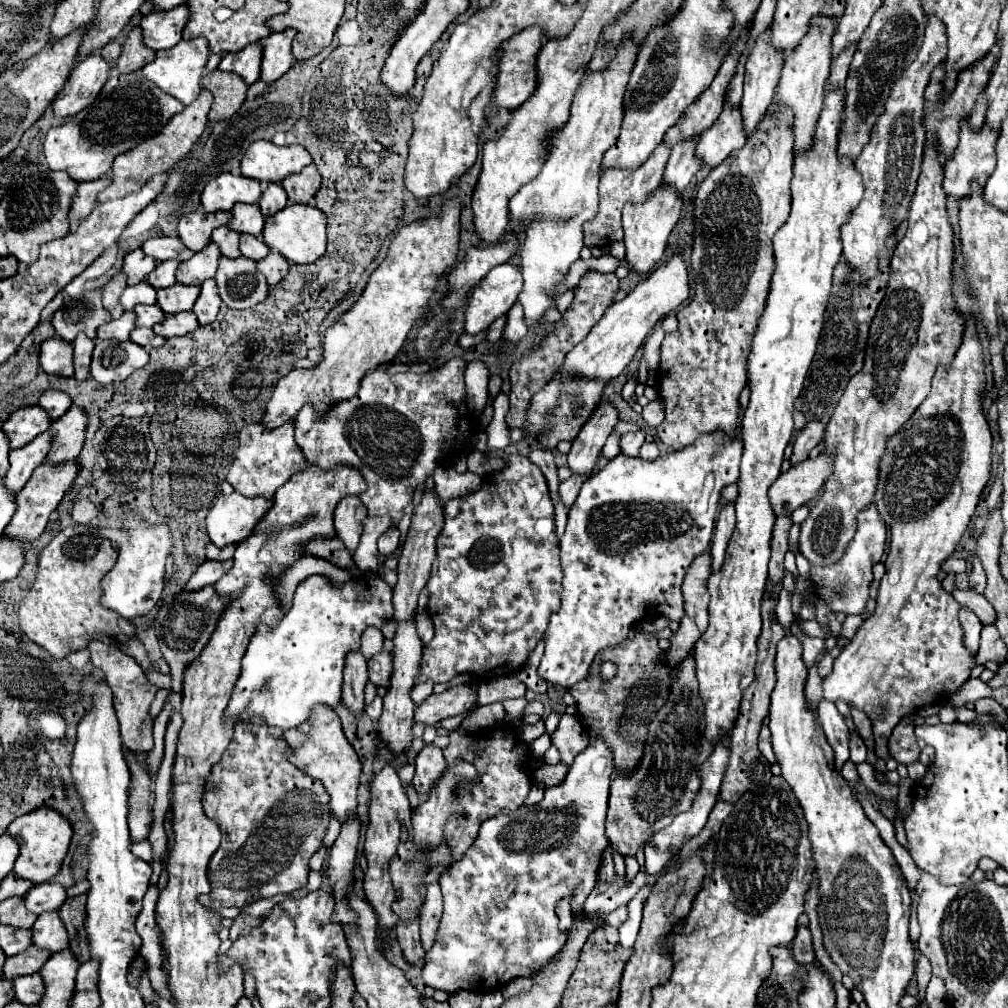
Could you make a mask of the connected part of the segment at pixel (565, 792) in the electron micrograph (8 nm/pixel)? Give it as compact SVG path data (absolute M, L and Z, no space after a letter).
M593 739L593 743L589 743L589 747L585 751L581 751L581 755L577 755L577 759L573 761L565 781L561 785L557 785L557 787L545 789L545 799L541 803L537 803L537 805L523 805L523 807L519 807L519 809L515 809L511 813L499 813L499 815L487 819L481 825L479 835L477 835L473 847L469 847L469 851L463 855L463 859L451 863L439 875L439 885L443 887L443 919L441 919L437 943L425 955L423 981L429 987L441 989L445 993L455 993L455 991L461 991L461 989L475 991L475 993L497 991L507 981L511 981L515 977L531 977L537 969L541 969L547 961L551 961L563 949L563 945L567 941L567 931L559 929L559 917L557 917L555 907L557 907L557 903L561 899L571 899L573 915L579 917L581 911L583 911L585 899L593 891L593 885L595 885L595 879L597 879L597 871L599 871L599 865L601 865L601 855L603 855L605 847L609 845L609 839L605 835L605 817L607 817L607 799L609 799L611 775L613 775L613 757L609 755L609 747L605 747L605 743L601 743L601 739Z

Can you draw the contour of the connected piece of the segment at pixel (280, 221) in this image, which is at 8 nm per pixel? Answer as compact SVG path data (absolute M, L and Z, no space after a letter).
M287 205L277 215L265 219L265 229L261 233L263 243L271 249L281 253L289 263L305 265L317 261L325 253L327 237L325 237L325 213L311 205Z

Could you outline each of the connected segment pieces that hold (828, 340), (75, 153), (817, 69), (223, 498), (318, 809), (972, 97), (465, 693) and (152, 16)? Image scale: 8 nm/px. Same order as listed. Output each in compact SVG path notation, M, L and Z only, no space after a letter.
M893 247L881 255L881 275L869 283L869 287L861 287L849 271L845 271L845 263L837 265L837 271L833 273L833 289L829 307L825 311L825 327L821 331L819 347L815 353L815 359L809 367L809 375L805 381L805 391L801 393L803 401L803 415L807 417L807 427L797 435L793 443L793 457L791 463L801 463L809 457L809 451L823 441L823 431L827 427L827 421L833 415L833 409L843 395L843 389L847 381L861 371L863 367L863 355L865 355L865 343L869 337L869 323L873 321L873 315L877 311L877 305L881 303L885 289L887 289L887 277L889 277L889 261L891 261Z
M139 71L129 75L113 73L91 107L85 107L63 125L49 129L43 143L45 161L51 171L67 171L77 183L95 181L109 173L117 155L161 131L161 127L183 109L185 105L181 101L153 87Z
M815 19L813 31L801 39L801 47L793 51L793 55L785 55L781 79L775 91L775 103L787 105L793 109L795 121L793 121L793 133L795 133L795 153L805 153L813 147L815 137L815 125L819 121L821 109L823 109L823 97L825 97L825 83L829 79L829 47L831 37L835 31L835 19Z
M239 493L219 495L215 505L207 513L207 533L211 541L221 549L225 545L239 543L245 535L253 533L253 527L273 503L261 497L245 497Z
M235 723L233 739L225 749L221 761L213 767L205 785L207 791L215 793L205 793L203 807L213 807L207 815L219 823L223 839L209 861L207 877L211 883L211 893L199 897L201 905L213 909L241 907L245 903L275 897L279 893L289 895L307 885L309 859L321 847L329 825L329 795L319 779L305 775L289 761L287 751L289 747L283 739L281 729L265 727L259 723Z
M981 59L981 63L975 63L973 67L967 67L959 77L957 77L957 87L945 103L937 103L937 91L941 91L941 67L937 67L931 73L931 81L925 89L925 111L923 111L923 125L927 131L929 143L937 141L937 151L941 157L949 159L953 155L953 149L957 147L959 139L959 123L961 119L969 121L971 131L979 131L985 121L985 111L987 111L987 99L985 99L985 87L989 83L991 71L989 71L989 59Z
M457 685L443 693L431 693L417 709L415 709L415 723L435 727L447 717L455 717L467 713L471 705L477 701L477 695L469 685Z
M179 5L169 11L151 11L141 19L145 45L159 51L181 41L181 31L189 21L189 7Z

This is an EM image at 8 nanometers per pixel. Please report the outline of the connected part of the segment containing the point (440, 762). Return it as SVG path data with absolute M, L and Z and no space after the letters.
M425 743L415 759L415 777L413 785L419 791L419 795L427 795L429 787L437 781L437 775L447 767L443 749L439 749L435 743Z

